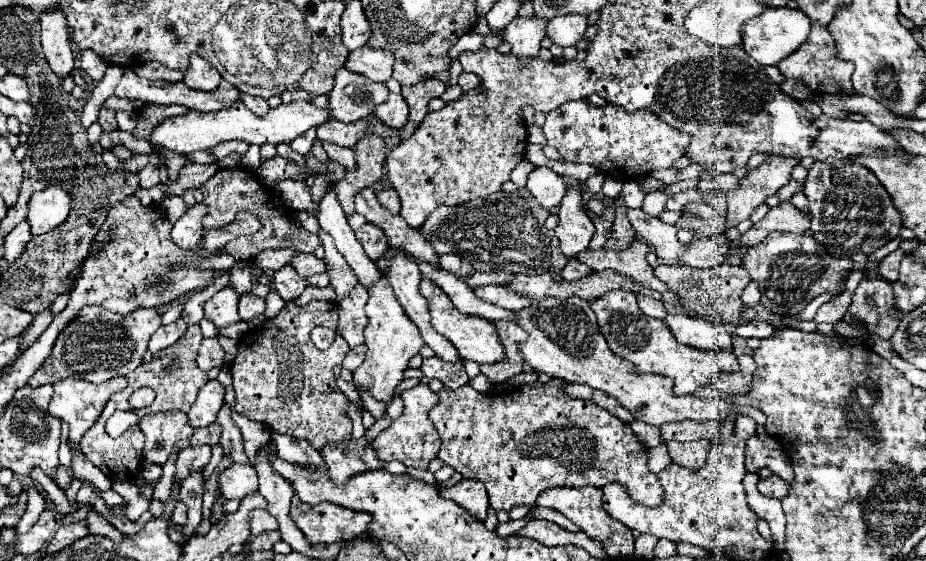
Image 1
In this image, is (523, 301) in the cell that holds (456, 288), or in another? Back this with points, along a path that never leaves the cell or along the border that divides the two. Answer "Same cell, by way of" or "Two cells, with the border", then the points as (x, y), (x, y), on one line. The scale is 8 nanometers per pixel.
Two cells, with the border (474, 288), (474, 293), (477, 298), (493, 303), (494, 305), (500, 306), (501, 308), (517, 312)

